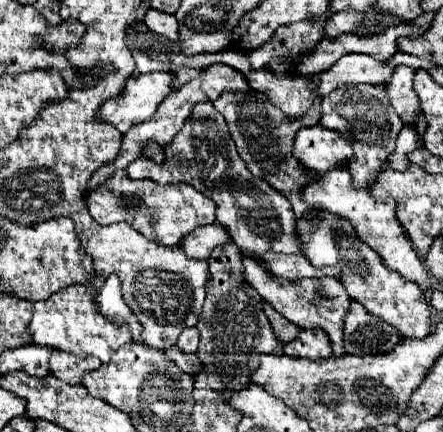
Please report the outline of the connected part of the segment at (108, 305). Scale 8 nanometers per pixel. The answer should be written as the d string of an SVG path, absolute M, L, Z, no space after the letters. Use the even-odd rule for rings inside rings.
M109 276L105 280L105 286L101 288L101 292L95 294L95 300L97 300L103 316L115 320L115 324L127 324L133 332L133 342L141 342L141 338L139 338L141 324L137 324L137 318L133 316L133 312L129 312L129 306L123 302L117 276Z

